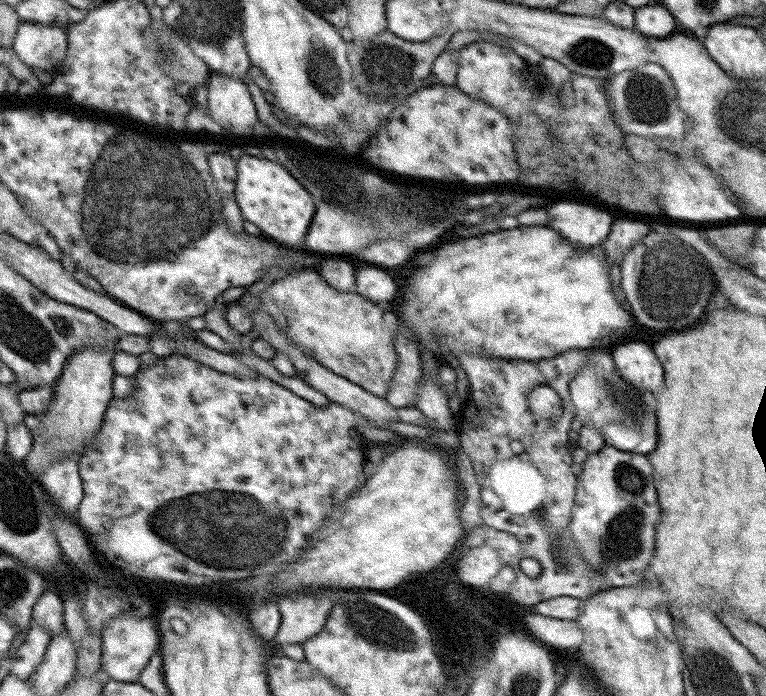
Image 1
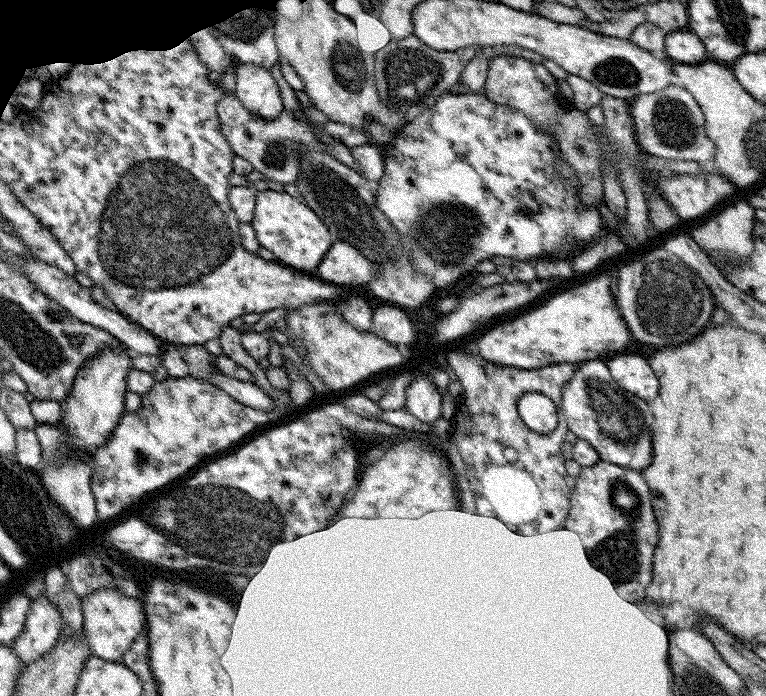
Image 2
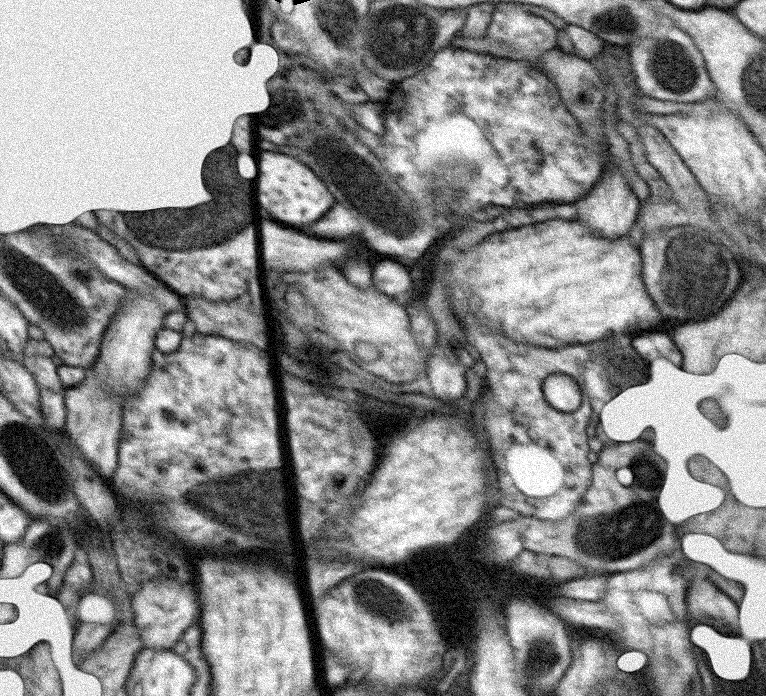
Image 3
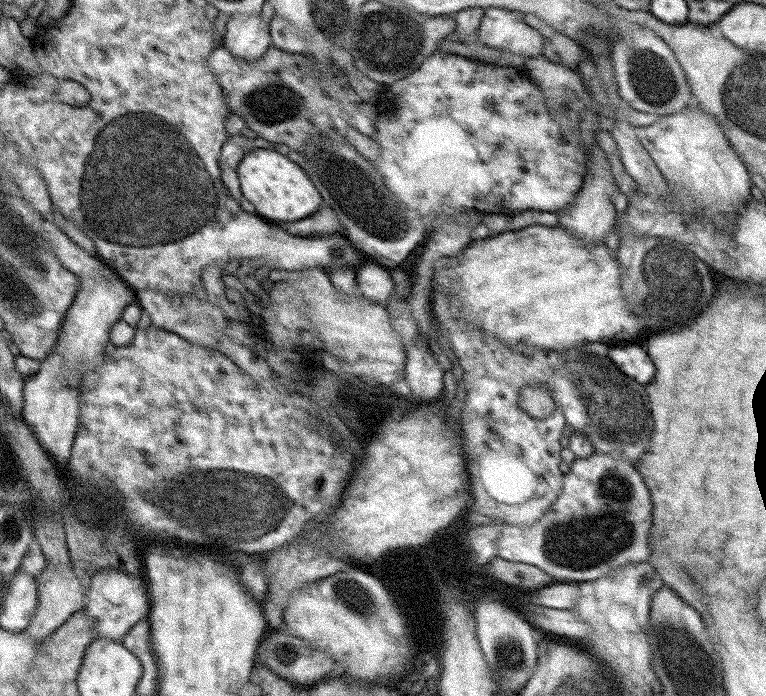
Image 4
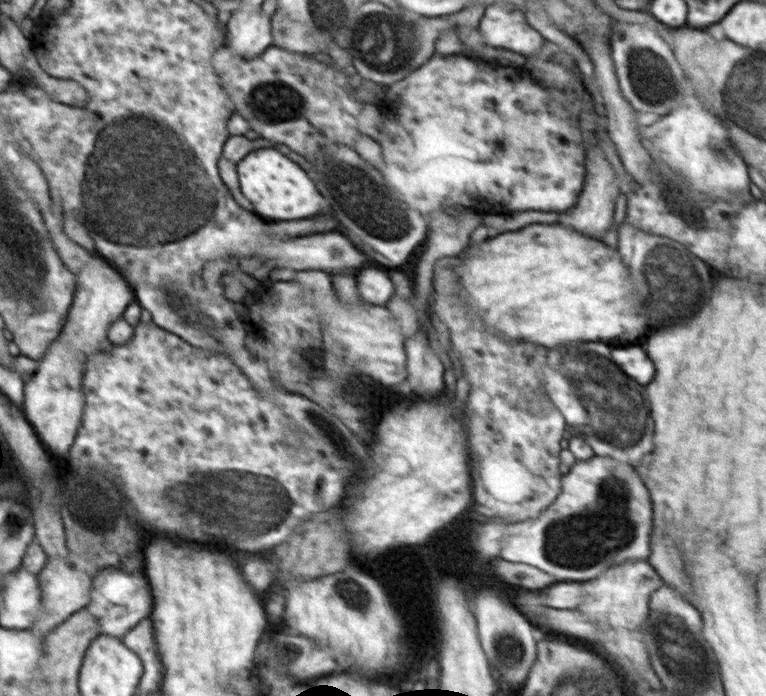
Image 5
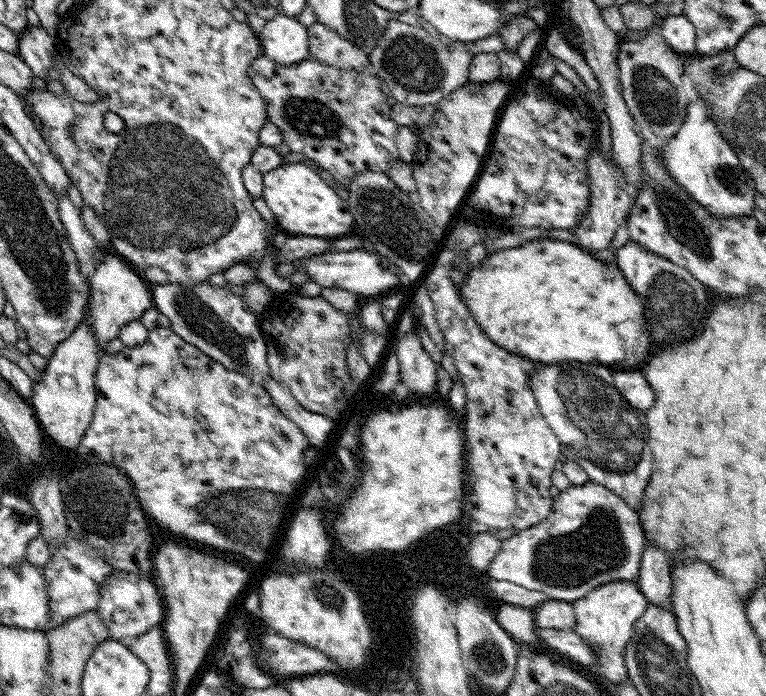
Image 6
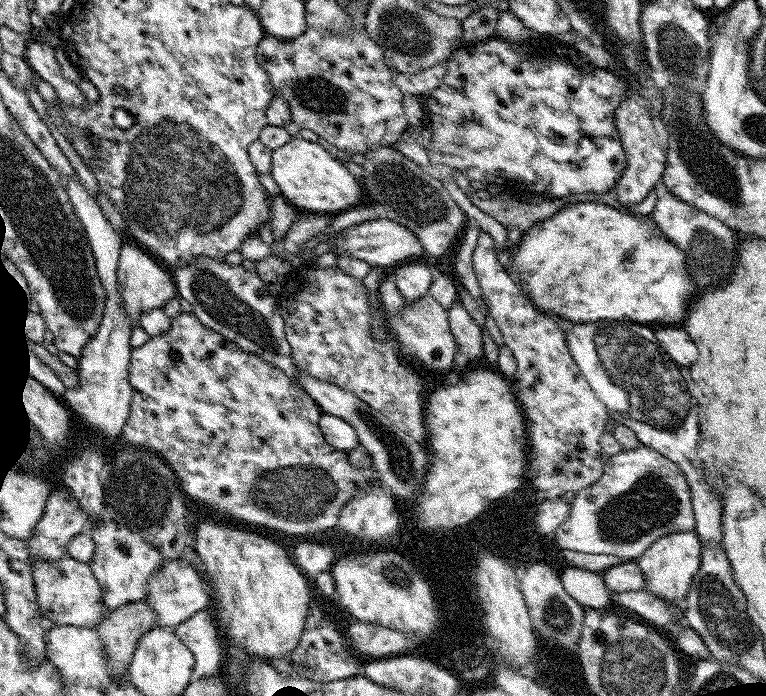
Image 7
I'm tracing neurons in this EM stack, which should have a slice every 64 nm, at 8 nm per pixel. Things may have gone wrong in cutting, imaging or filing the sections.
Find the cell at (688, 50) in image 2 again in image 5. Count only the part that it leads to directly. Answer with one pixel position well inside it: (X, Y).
(668, 7)

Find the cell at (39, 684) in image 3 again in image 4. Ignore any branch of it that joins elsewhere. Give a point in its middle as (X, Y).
(14, 653)

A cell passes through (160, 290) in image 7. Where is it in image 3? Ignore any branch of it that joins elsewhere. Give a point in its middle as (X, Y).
(126, 361)

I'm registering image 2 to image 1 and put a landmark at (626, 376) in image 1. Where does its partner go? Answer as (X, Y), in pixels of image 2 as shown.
(621, 388)

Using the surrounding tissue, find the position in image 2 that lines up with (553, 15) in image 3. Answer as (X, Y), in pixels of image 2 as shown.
(552, 64)

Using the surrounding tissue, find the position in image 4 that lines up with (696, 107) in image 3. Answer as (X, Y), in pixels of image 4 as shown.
(676, 120)

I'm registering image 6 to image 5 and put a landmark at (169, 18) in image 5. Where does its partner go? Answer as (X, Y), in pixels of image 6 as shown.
(199, 25)

